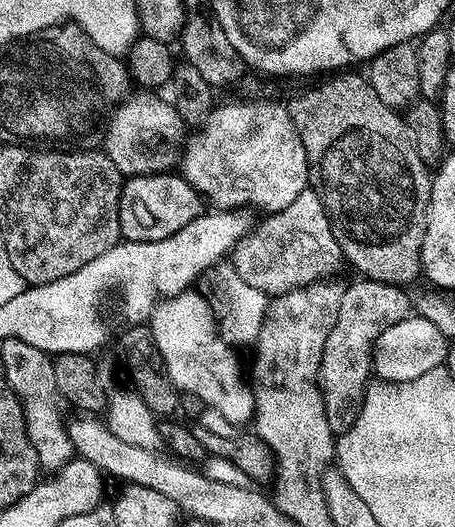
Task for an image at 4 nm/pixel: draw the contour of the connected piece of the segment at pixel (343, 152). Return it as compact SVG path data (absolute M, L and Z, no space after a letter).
M343 71L338 75L330 76L324 85L317 89L311 89L308 93L303 93L300 97L295 97L289 101L289 112L293 119L293 127L297 129L297 135L301 139L301 147L305 149L305 159L307 160L307 184L321 201L321 207L325 207L325 215L329 219L329 227L333 231L333 239L337 239L339 251L344 262L347 261L356 269L360 278L369 281L380 281L400 287L410 286L410 281L420 276L421 247L425 239L425 227L427 226L427 208L431 198L432 174L428 166L423 164L423 160L417 155L415 146L411 143L411 138L405 132L405 121L396 110L389 108L381 99L377 99L377 91L373 91L370 80L366 76L358 77L355 71Z

